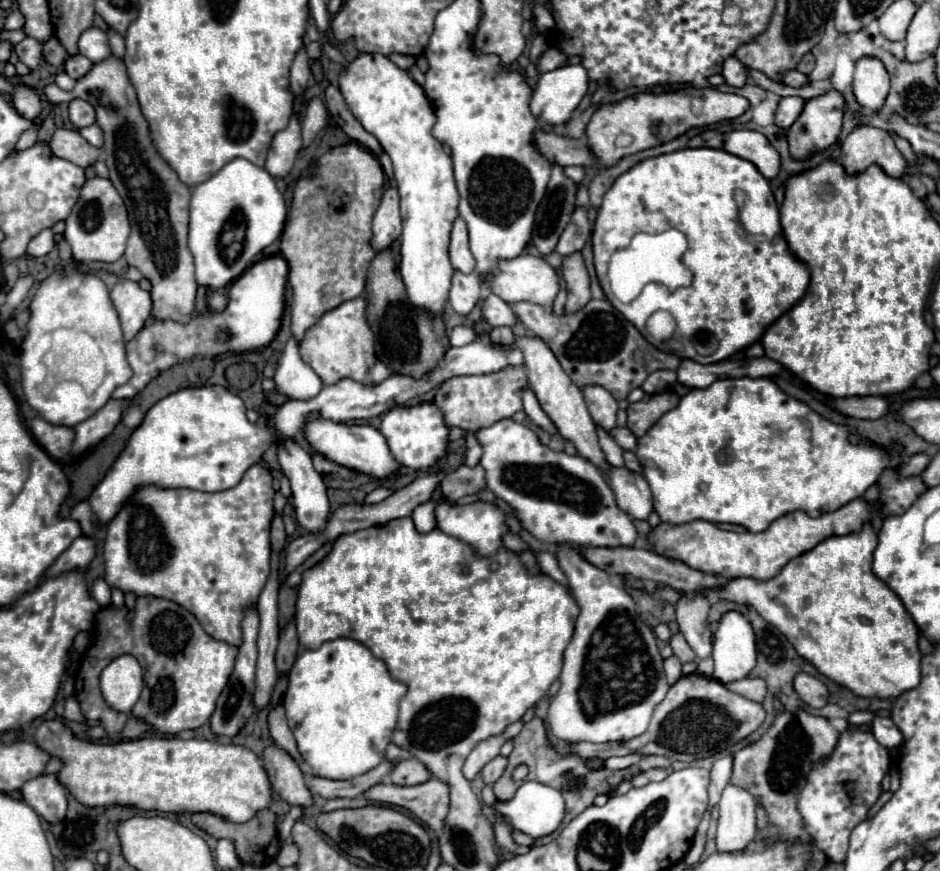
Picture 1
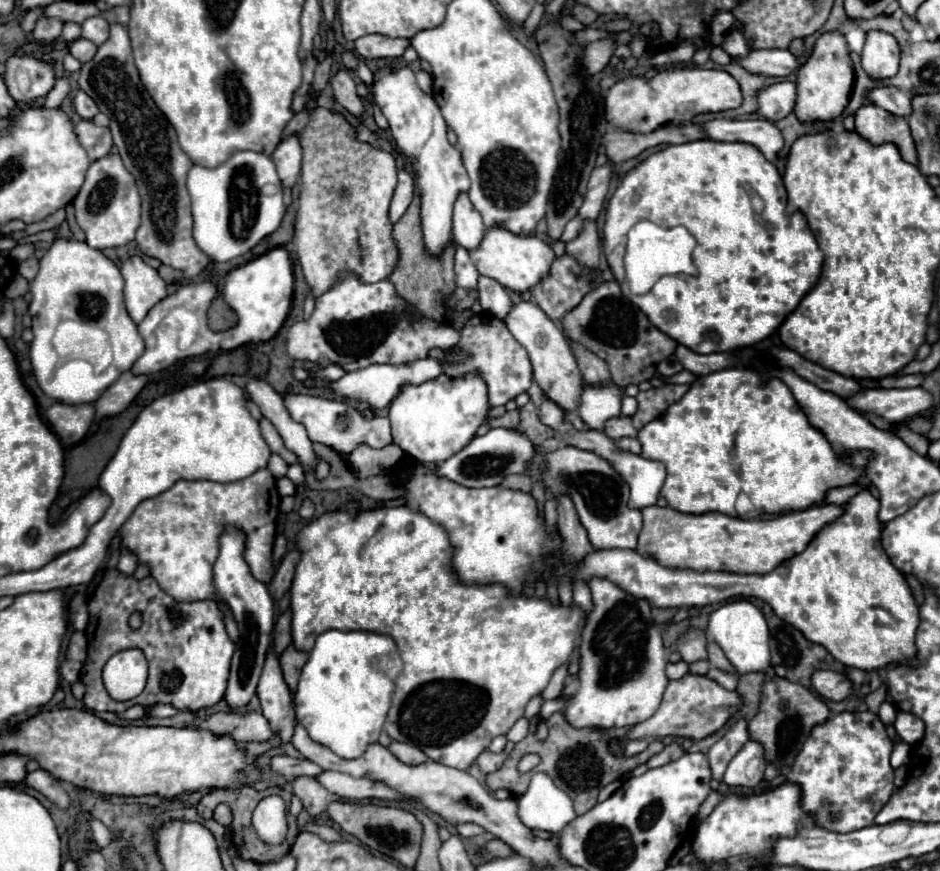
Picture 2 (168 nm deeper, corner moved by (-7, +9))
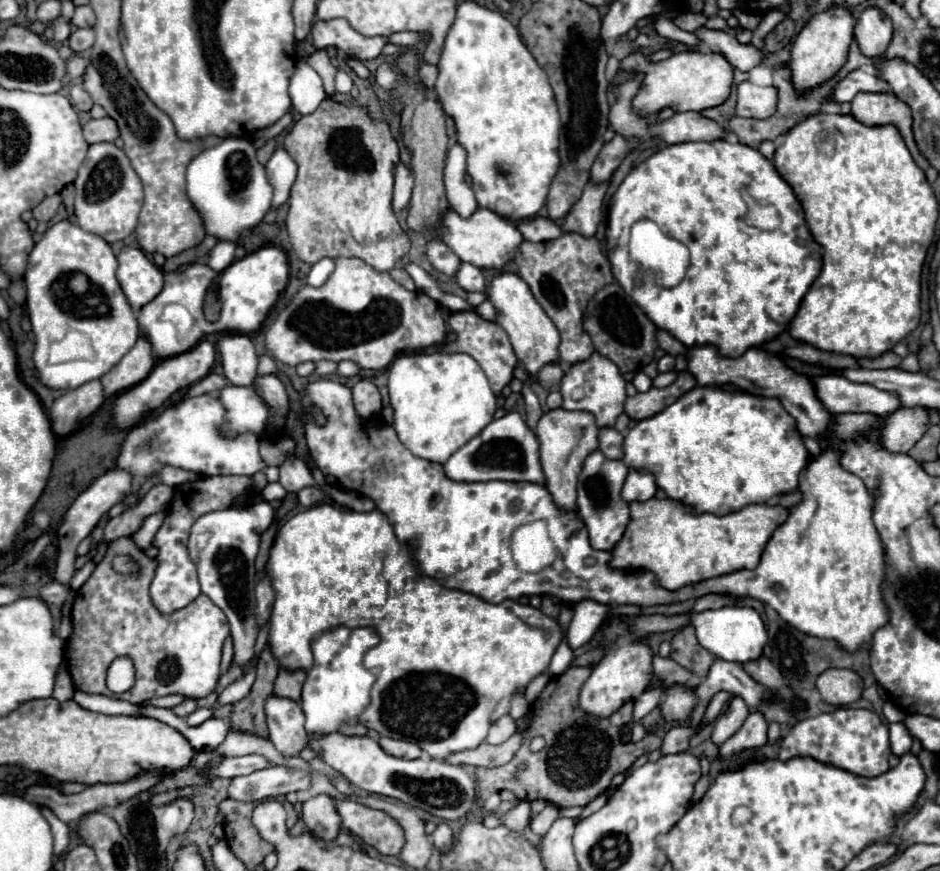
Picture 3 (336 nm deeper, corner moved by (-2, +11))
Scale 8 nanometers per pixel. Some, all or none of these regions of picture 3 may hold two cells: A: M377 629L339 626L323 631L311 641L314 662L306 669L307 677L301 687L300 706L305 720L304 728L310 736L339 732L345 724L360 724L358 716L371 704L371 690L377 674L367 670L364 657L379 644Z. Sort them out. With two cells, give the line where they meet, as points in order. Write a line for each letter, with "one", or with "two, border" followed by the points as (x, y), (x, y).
A: one

